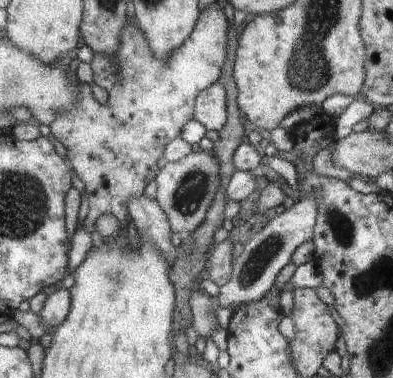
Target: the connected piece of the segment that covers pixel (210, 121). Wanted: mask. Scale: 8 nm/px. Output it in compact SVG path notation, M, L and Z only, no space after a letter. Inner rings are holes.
M220 82L200 92L196 99L194 118L199 120L206 130L219 132L225 126L226 90Z

